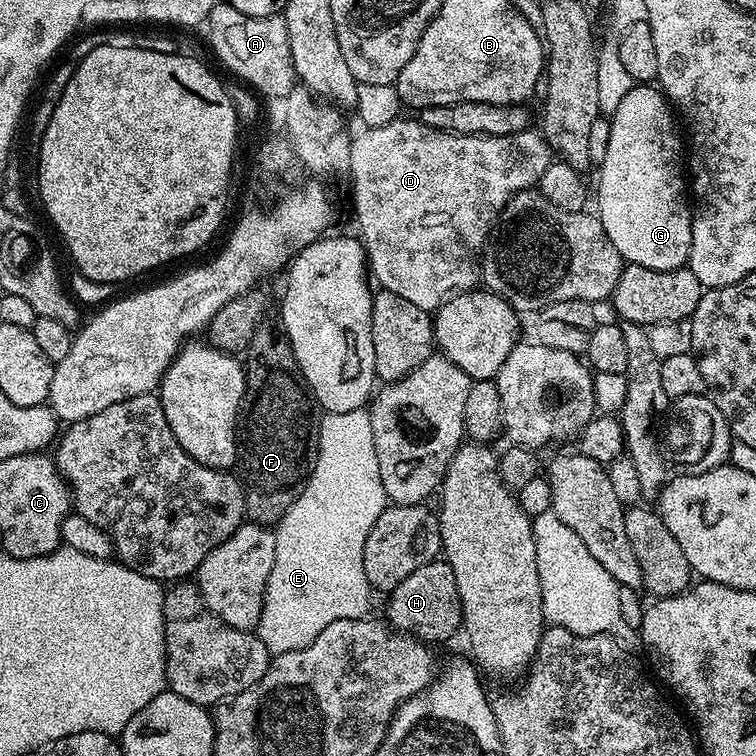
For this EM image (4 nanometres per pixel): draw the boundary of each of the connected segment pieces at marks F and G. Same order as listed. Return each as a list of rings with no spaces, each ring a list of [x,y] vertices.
[[[267,326],[257,328],[246,349],[244,398],[236,430],[236,458],[244,486],[244,511],[254,524],[275,526],[293,504],[314,463],[318,435],[317,405],[296,366],[287,336]]]
[[[640,82],[632,87],[630,94],[618,102],[618,110],[610,113],[612,125],[610,126],[610,146],[606,146],[606,158],[598,165],[600,181],[594,184],[594,212],[600,217],[602,230],[606,230],[606,238],[614,242],[614,250],[629,264],[646,266],[650,270],[674,270],[683,268],[688,263],[690,254],[690,238],[692,237],[692,204],[690,203],[689,193],[686,191],[686,148],[682,143],[682,136],[676,133],[676,120],[674,109],[667,96],[659,87],[649,86],[647,83]]]

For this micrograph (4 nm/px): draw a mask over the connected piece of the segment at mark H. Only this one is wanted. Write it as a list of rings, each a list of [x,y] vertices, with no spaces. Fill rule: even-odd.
[[[437,558],[418,566],[414,574],[402,578],[398,586],[387,593],[387,623],[398,632],[411,634],[429,646],[437,646],[461,631],[464,623],[462,602],[458,598],[458,582],[454,582],[454,570],[443,558]]]

